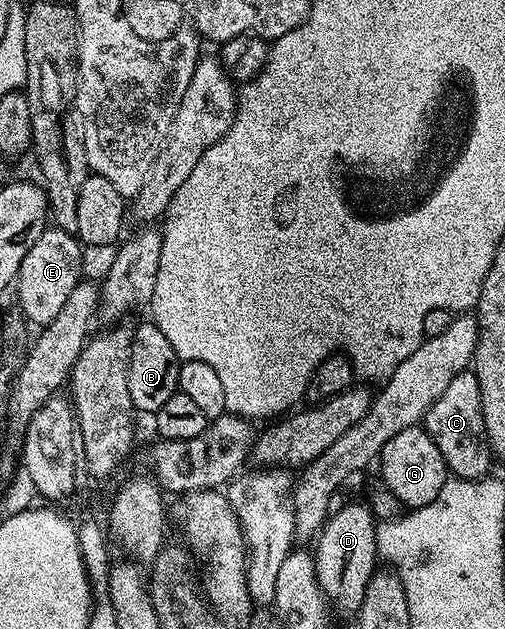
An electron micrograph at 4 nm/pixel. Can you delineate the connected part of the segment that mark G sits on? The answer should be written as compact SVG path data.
M415 427L400 431L400 435L392 435L388 443L384 443L380 466L380 479L402 501L403 506L419 509L430 505L436 495L440 495L440 487L448 479L448 470L444 463L444 455L440 455L440 447L426 432L425 428Z

